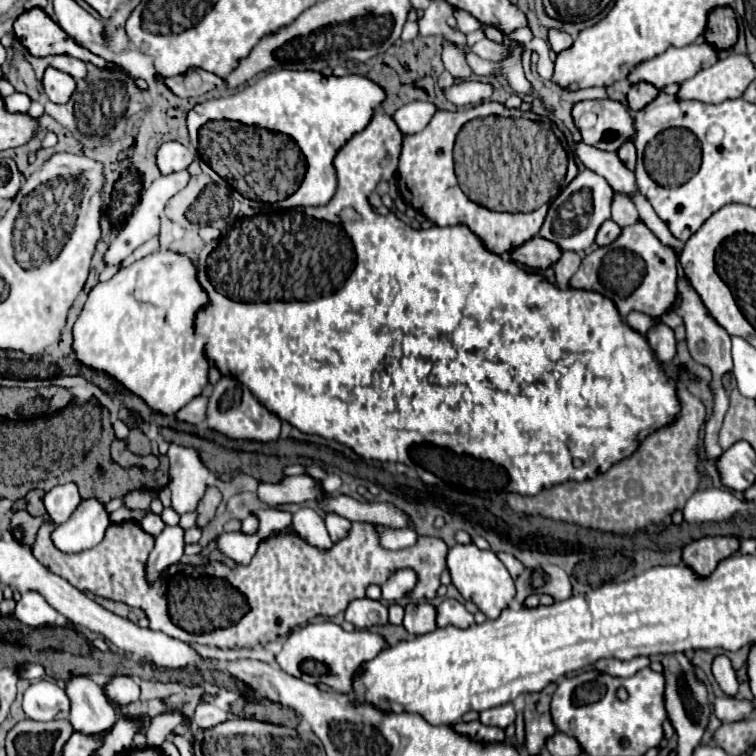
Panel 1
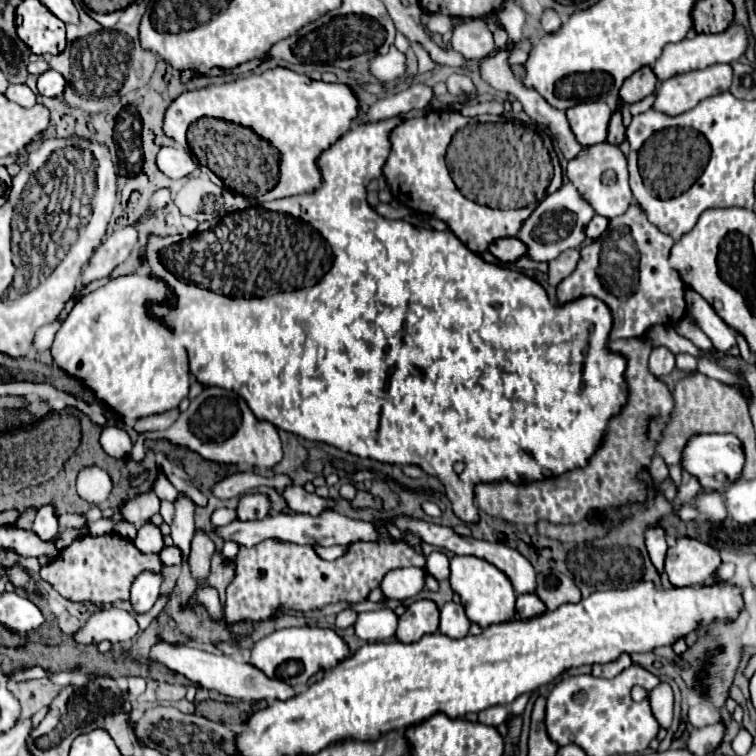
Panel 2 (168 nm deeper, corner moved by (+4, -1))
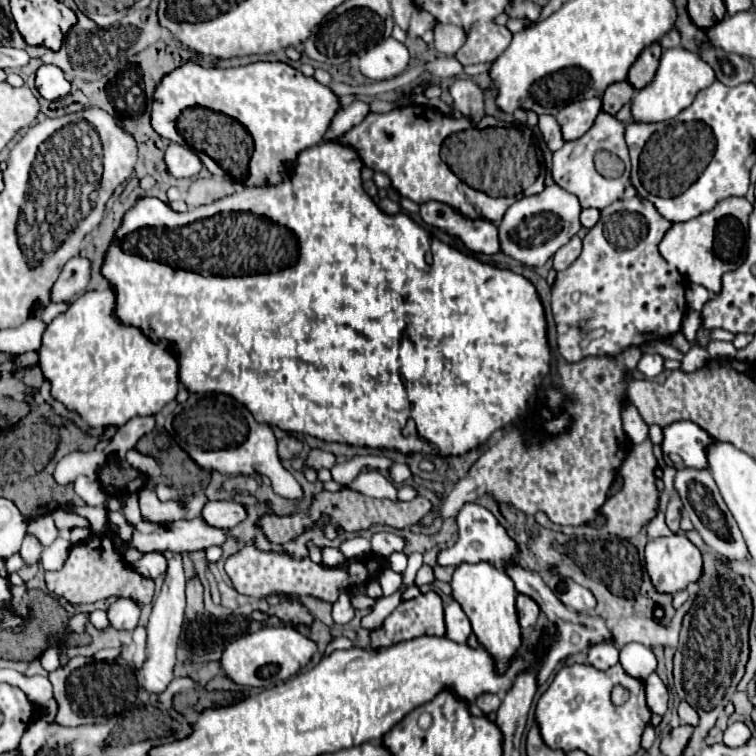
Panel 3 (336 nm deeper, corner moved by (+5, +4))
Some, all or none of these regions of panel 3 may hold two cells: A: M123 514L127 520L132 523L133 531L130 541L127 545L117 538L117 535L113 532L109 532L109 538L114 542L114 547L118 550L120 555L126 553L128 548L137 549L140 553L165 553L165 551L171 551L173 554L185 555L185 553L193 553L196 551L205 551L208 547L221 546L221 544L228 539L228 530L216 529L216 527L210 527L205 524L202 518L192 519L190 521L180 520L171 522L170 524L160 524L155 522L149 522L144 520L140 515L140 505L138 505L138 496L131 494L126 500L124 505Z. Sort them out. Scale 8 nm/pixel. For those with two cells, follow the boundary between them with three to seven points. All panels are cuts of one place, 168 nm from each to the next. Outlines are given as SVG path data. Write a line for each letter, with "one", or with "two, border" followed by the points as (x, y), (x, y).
A: one

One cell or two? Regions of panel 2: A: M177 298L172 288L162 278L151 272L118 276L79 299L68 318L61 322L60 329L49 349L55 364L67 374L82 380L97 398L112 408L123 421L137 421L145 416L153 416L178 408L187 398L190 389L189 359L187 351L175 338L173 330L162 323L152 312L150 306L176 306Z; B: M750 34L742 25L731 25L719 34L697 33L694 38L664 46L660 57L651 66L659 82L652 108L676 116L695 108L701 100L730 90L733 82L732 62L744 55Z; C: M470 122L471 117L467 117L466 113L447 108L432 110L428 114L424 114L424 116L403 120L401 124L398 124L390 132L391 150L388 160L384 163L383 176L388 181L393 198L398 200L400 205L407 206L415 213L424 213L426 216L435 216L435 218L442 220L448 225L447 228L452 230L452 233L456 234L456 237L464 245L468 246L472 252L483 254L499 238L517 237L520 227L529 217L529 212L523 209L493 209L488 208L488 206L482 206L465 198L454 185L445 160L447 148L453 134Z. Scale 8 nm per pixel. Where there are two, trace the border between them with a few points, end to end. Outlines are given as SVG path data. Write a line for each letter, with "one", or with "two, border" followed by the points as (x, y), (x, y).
A: one
B: two, border (730, 64), (716, 62), (702, 69), (678, 73), (659, 83)
C: one

